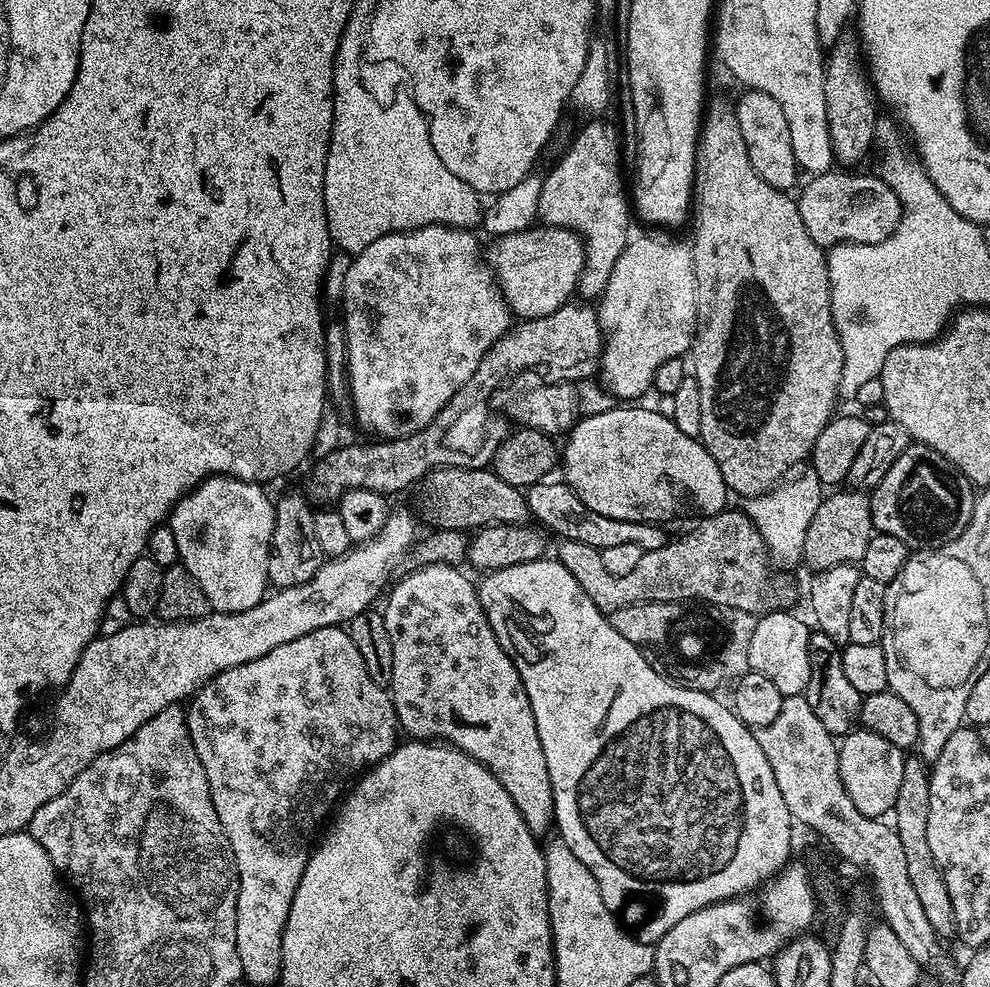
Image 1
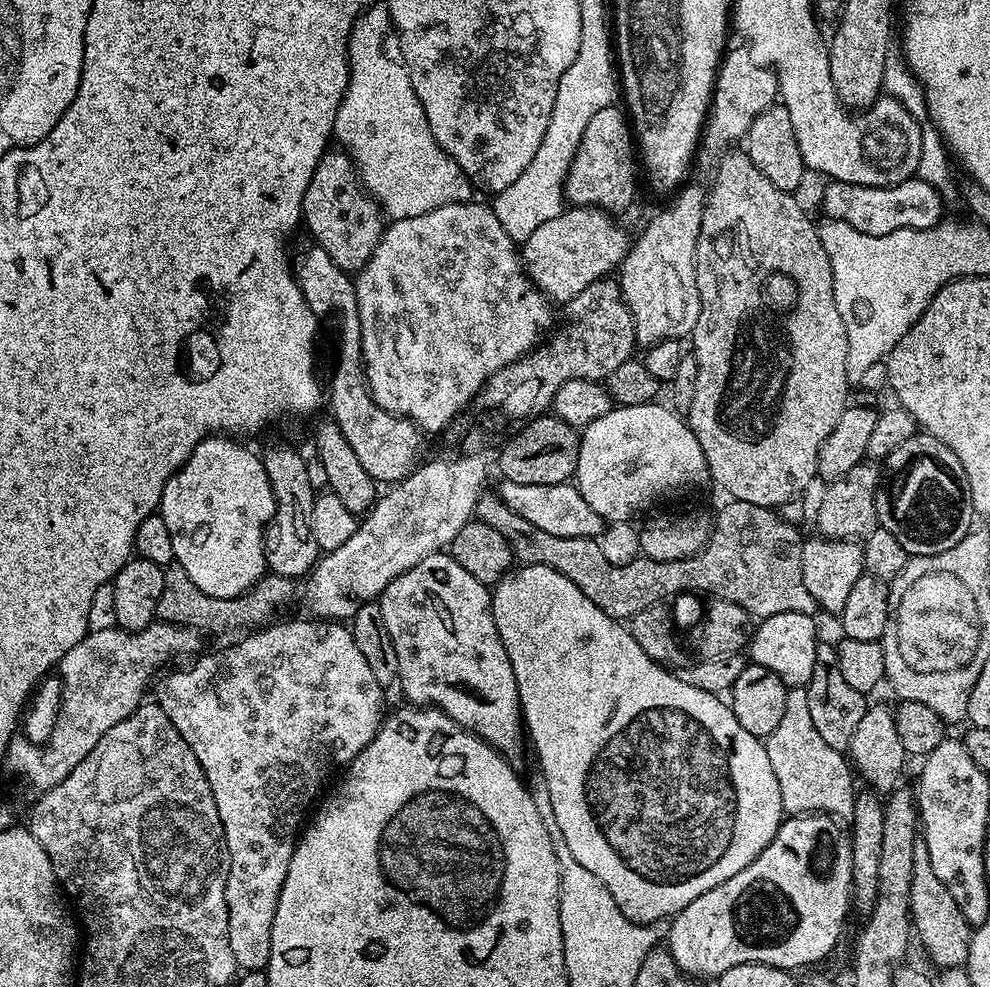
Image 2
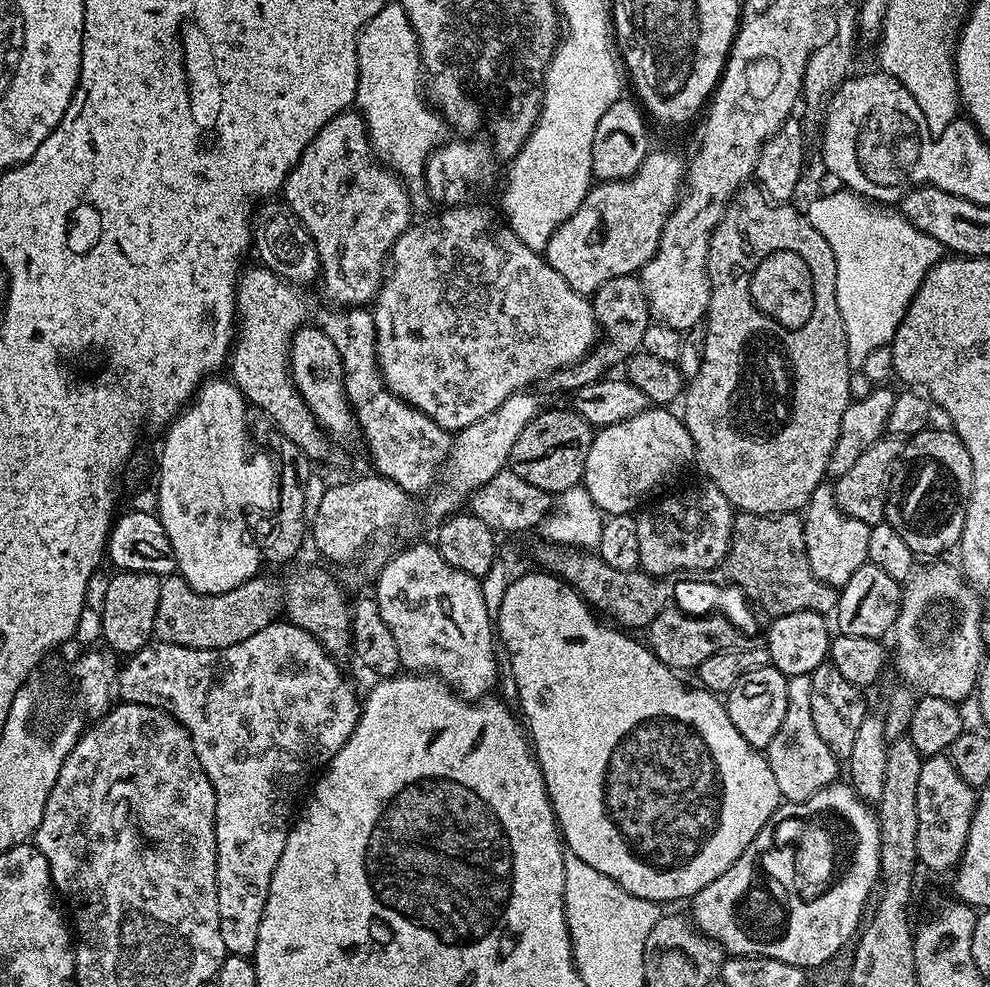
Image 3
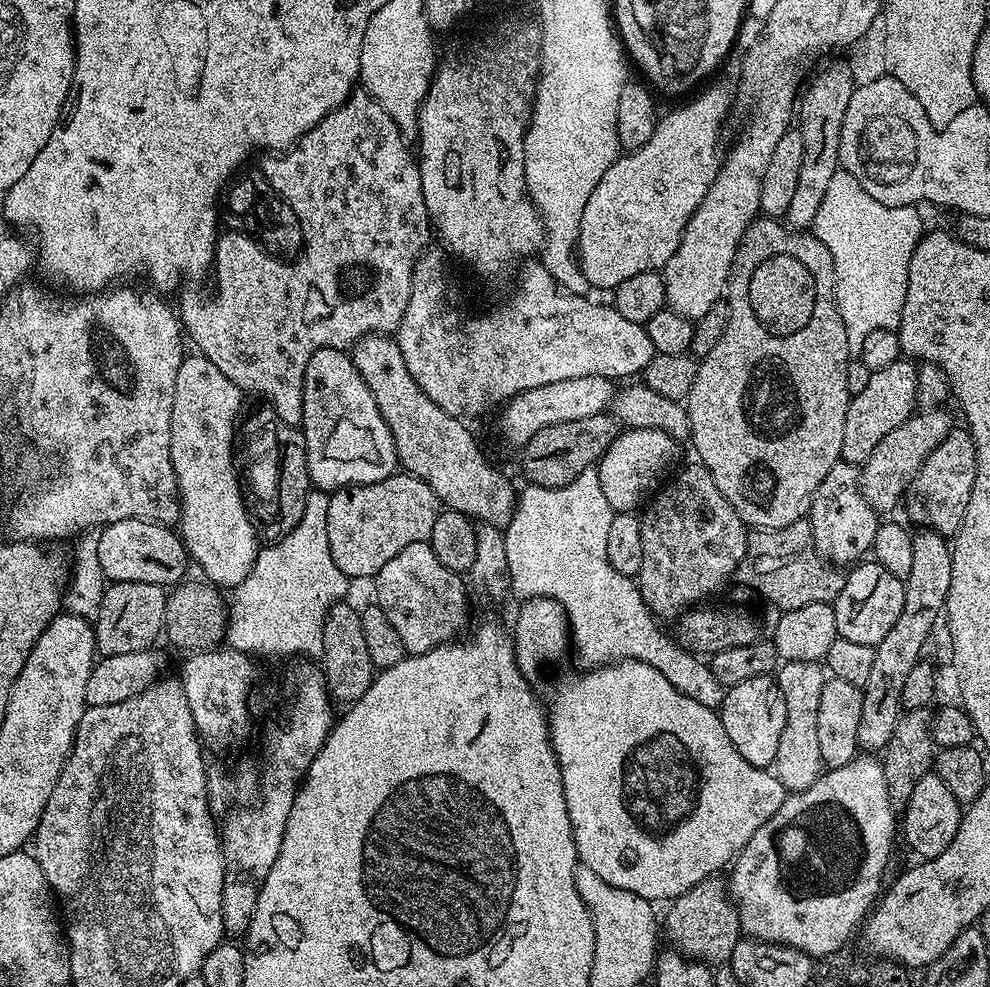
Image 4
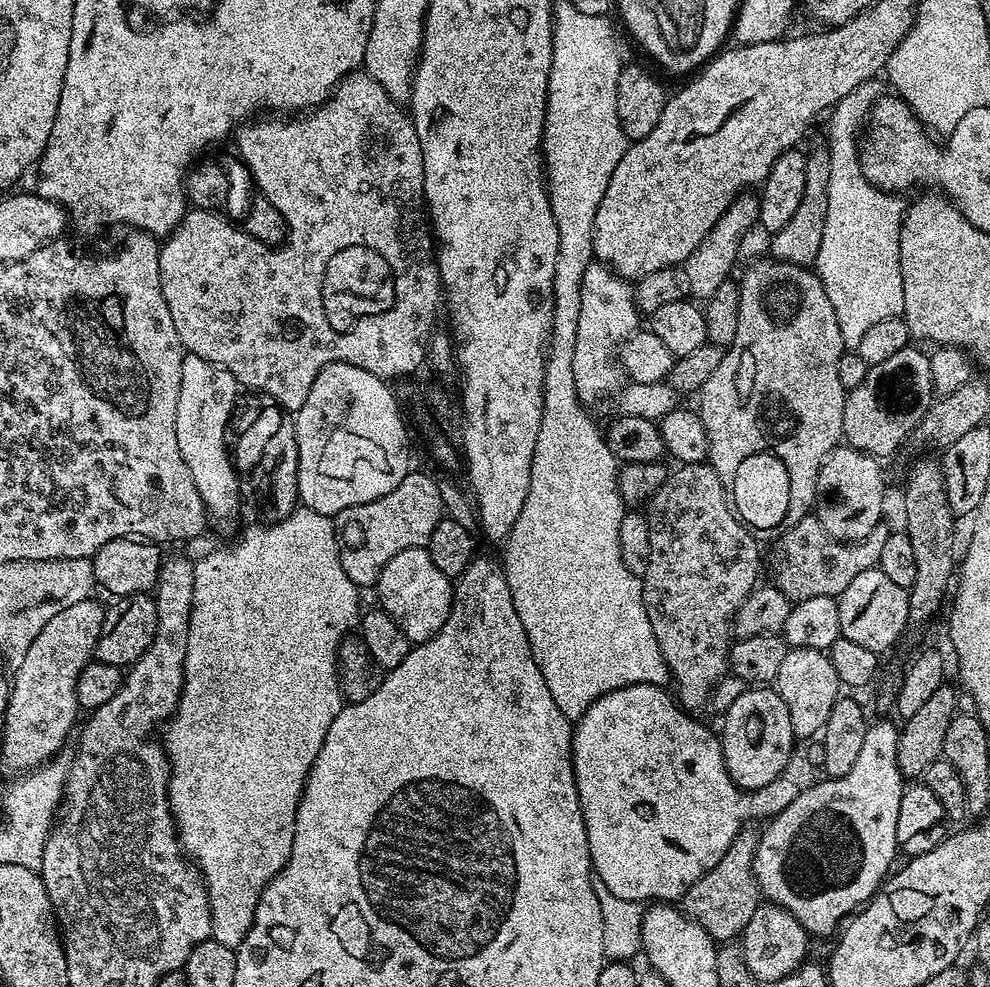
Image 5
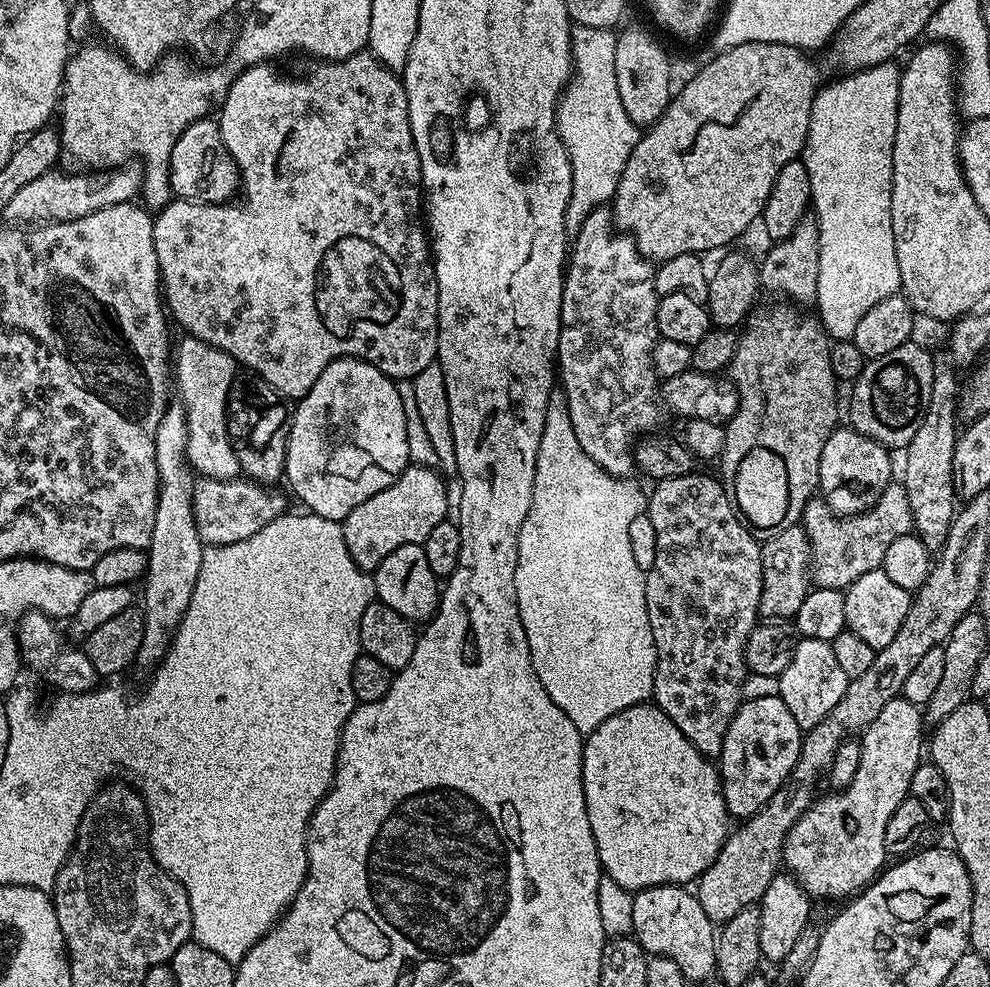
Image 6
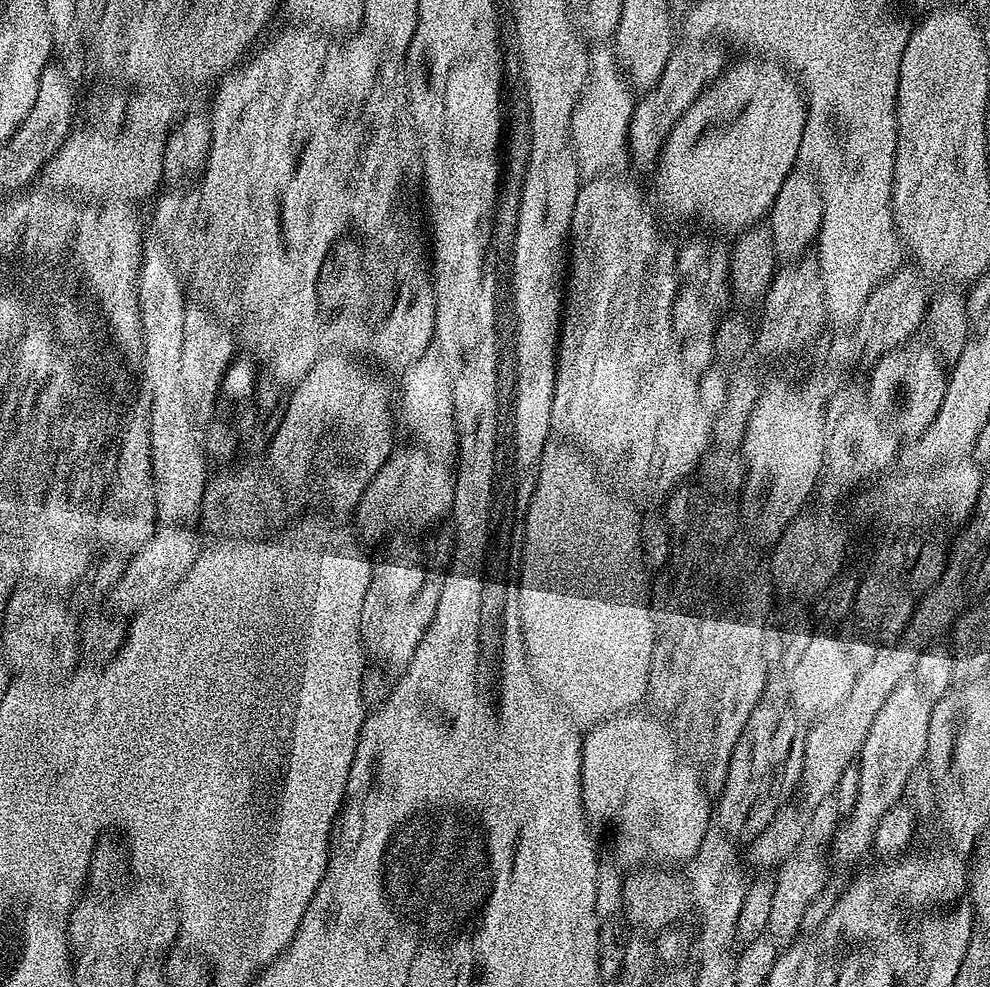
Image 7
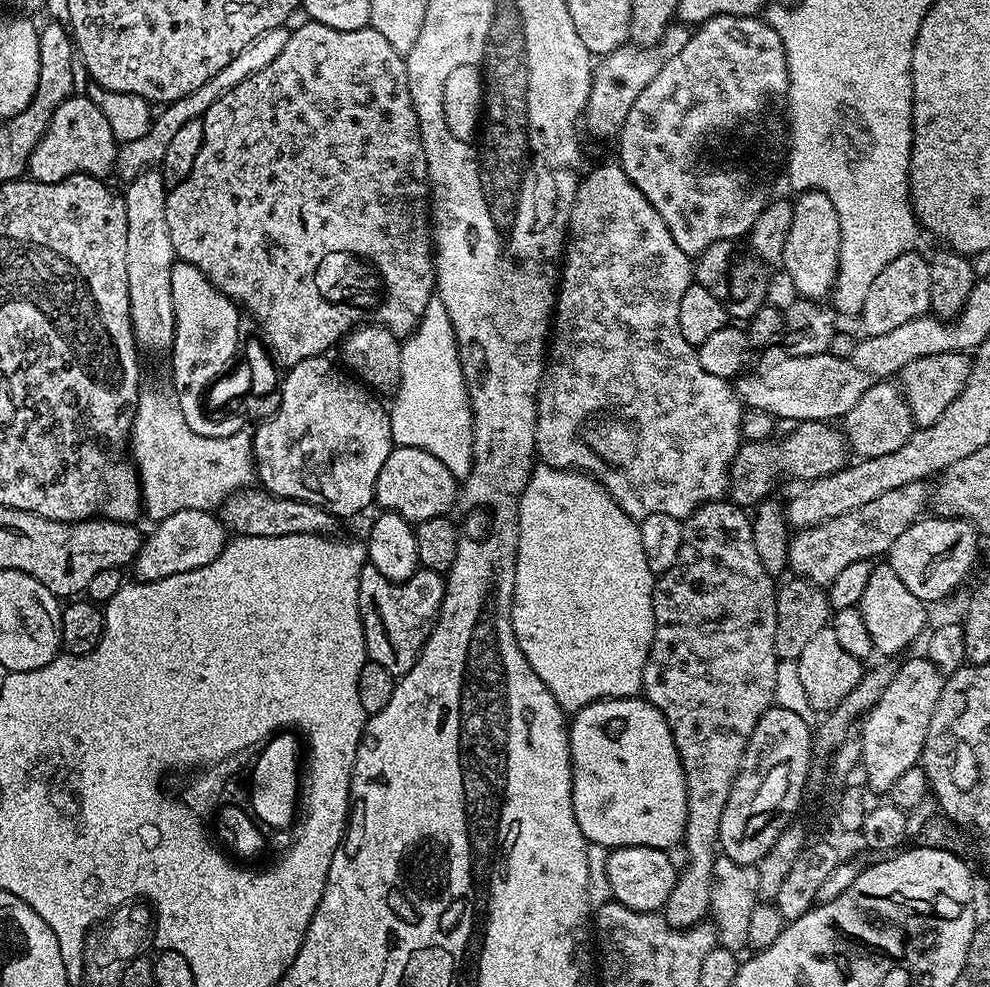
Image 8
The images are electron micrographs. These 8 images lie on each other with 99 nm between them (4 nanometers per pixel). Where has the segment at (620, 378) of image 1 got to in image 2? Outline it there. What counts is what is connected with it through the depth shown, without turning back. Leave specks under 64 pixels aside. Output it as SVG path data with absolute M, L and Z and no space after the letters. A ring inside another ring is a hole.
M691 182L685 183L678 194L671 197L672 205L664 208L644 228L640 237L631 243L624 261L618 269L618 283L622 298L634 318L636 343L640 346L656 344L660 340L680 340L694 330L698 322L700 299L698 298L698 278L696 277L696 247L702 226L705 189Z

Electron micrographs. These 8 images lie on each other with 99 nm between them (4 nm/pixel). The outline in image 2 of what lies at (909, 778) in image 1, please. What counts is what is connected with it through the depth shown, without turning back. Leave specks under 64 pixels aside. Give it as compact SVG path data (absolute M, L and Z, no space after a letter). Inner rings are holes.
M917 838L914 842L914 874L910 878L910 910L915 939L920 939L925 954L937 964L937 969L959 968L967 965L973 925L966 922L962 910L958 910L958 902L954 902L950 890L946 890L946 885L938 879L934 866L930 866L930 850L926 850L926 842L922 838Z

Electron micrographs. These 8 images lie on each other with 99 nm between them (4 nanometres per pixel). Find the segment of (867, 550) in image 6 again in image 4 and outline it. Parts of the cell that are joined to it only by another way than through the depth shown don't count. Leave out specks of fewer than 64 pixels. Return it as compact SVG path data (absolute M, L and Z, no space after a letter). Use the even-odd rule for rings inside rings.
M805 518L785 528L756 530L749 535L748 549L736 570L735 579L753 588L780 612L814 606L814 602L832 604L842 594L845 573L820 555L810 522Z

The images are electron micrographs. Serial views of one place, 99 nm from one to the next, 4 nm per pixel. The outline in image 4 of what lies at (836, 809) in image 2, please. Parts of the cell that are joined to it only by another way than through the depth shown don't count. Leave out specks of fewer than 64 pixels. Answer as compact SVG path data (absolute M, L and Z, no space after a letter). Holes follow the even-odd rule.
M785 660L779 665L774 679L782 690L782 698L786 698L786 726L778 742L774 775L789 793L804 792L814 786L824 768L822 754L818 750L818 701L822 698L826 672L817 662Z

